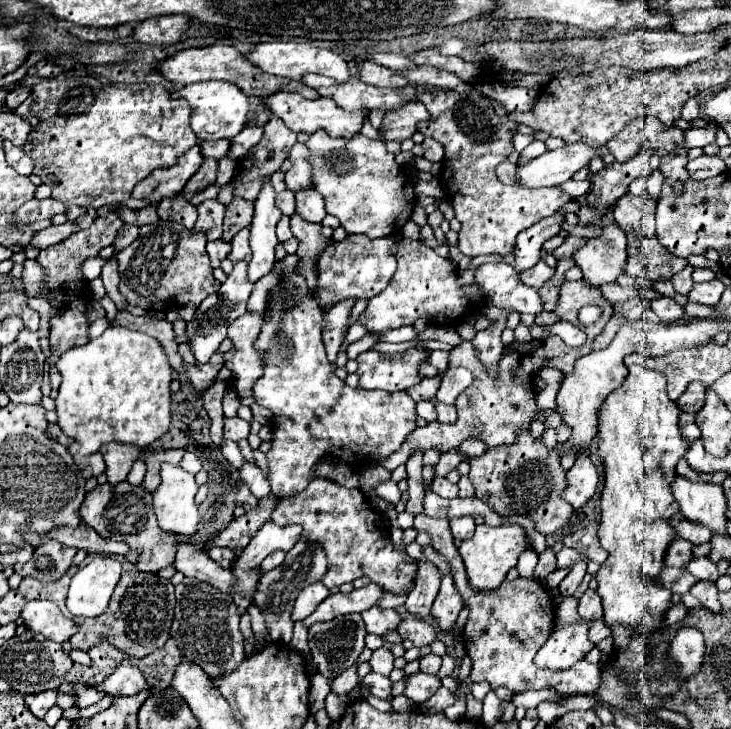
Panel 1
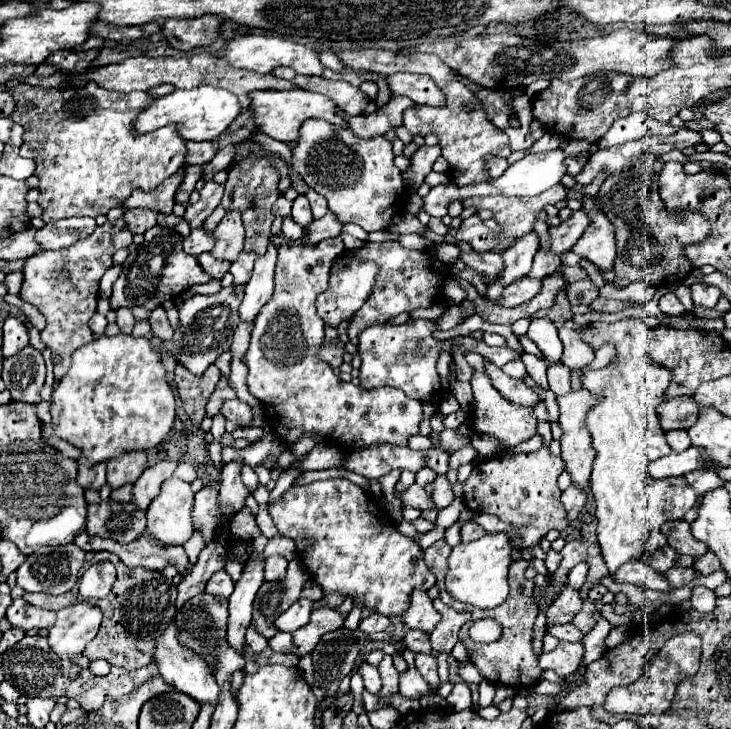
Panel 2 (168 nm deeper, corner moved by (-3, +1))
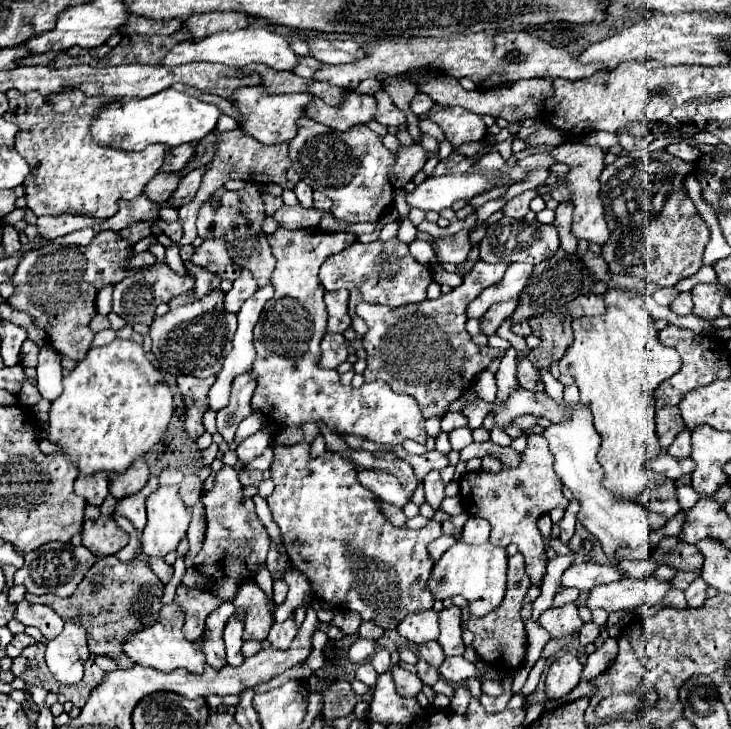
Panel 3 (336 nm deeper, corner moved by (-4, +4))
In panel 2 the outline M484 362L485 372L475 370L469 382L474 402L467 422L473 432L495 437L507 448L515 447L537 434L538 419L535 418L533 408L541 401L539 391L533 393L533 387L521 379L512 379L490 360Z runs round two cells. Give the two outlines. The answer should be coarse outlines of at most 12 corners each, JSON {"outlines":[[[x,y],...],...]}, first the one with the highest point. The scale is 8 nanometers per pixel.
{"outlines":[[[485,360],[485,372],[500,395],[517,406],[541,401],[521,379]],[[486,372],[469,384],[473,432],[507,448],[537,434],[533,408],[504,399]]]}

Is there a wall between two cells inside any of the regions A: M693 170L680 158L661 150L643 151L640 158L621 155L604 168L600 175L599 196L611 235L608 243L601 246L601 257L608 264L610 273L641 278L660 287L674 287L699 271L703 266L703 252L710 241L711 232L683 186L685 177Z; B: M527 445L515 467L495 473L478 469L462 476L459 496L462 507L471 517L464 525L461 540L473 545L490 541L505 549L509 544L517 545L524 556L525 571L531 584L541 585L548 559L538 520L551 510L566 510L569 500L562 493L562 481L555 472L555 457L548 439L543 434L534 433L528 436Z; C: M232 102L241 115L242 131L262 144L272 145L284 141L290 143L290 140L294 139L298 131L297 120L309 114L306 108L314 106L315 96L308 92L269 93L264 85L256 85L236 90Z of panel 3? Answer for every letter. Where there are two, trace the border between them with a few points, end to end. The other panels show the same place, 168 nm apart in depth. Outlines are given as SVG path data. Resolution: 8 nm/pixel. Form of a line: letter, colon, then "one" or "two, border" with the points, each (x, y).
A: one
B: two, border (471, 517), (483, 517), (489, 523), (489, 540)
C: one

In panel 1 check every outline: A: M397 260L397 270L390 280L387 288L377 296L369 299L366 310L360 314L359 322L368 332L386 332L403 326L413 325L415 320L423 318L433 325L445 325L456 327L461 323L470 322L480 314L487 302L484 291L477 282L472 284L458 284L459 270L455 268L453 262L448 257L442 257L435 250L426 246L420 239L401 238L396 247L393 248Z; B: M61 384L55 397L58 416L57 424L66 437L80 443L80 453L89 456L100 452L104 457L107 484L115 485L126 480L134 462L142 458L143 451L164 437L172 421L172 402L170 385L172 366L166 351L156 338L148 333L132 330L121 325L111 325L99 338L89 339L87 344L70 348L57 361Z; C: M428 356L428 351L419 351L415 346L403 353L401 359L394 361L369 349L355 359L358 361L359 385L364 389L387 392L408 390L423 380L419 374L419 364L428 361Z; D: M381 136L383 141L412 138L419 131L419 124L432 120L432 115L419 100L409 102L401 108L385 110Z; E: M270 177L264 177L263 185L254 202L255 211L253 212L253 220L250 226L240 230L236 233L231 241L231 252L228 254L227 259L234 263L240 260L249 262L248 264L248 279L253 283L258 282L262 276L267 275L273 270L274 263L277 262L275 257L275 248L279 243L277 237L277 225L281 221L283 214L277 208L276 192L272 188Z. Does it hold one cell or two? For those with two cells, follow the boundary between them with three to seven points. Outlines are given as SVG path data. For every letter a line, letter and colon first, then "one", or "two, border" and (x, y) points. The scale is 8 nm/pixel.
A: one
B: two, border (143, 450), (129, 443), (109, 441), (99, 451)
C: one
D: one
E: two, border (249, 227), (248, 244), (249, 261)

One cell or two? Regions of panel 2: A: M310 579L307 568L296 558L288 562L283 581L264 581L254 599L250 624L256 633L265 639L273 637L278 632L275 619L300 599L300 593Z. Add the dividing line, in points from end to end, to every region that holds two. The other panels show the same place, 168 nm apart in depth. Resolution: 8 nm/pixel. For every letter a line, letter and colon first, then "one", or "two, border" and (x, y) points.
A: one

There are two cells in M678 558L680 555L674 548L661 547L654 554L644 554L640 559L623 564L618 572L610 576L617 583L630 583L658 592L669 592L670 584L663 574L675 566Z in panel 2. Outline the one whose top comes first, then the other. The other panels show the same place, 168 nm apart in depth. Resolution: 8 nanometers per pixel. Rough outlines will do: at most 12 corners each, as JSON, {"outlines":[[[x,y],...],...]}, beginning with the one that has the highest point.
{"outlines":[[[661,547],[640,561],[665,574],[680,558],[678,551]],[[633,559],[610,576],[617,583],[669,592],[663,574]]]}

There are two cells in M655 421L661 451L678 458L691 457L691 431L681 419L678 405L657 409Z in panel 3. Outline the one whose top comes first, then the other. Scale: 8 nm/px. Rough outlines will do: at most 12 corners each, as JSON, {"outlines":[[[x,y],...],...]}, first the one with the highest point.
{"outlines":[[[678,405],[657,409],[661,451],[687,429]],[[691,431],[680,432],[667,452],[678,458],[691,457]]]}

